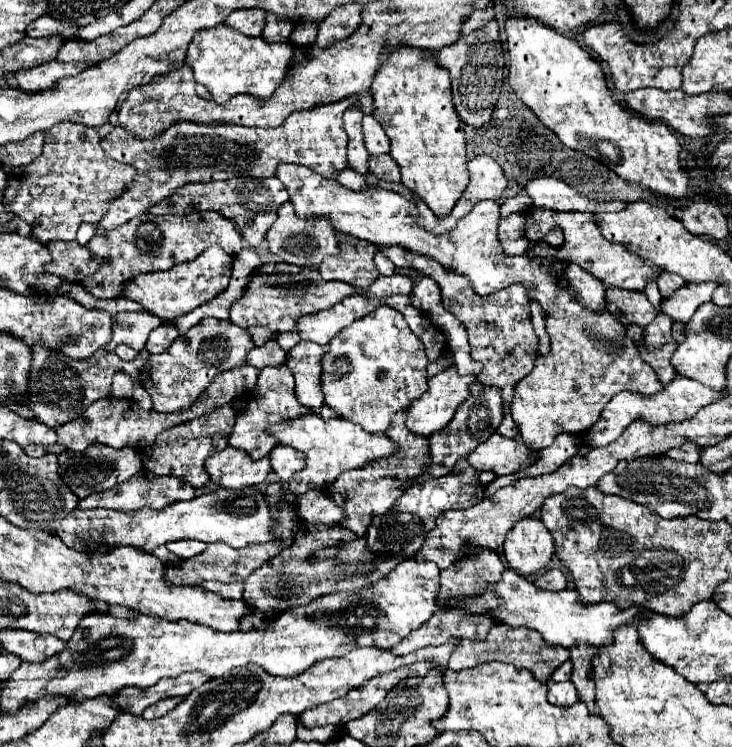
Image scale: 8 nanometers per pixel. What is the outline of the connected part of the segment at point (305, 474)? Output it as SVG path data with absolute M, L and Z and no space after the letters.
M308 412L304 416L292 418L292 420L282 420L276 422L268 428L268 434L278 442L278 444L288 444L294 446L296 450L306 454L306 467L294 475L292 480L288 480L288 490L296 496L308 492L308 490L328 490L330 482L338 478L344 470L358 468L370 460L390 456L396 452L396 444L386 436L386 434L370 434L364 432L358 424L344 420L344 418L330 418L324 420L318 412Z

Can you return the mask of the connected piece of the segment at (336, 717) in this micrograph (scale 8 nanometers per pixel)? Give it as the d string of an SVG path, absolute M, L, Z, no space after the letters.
M414 664L414 666L410 666L410 668L396 670L394 674L382 674L382 676L378 676L378 678L372 678L372 680L368 680L366 684L362 684L360 688L350 690L350 694L346 694L346 696L342 696L342 698L336 698L336 700L332 700L332 702L318 704L316 708L310 708L310 710L302 712L300 718L298 718L298 724L302 724L304 728L326 726L326 724L346 724L348 720L354 720L354 718L366 714L366 710L376 708L376 706L384 700L386 692L388 692L392 686L396 686L402 678L406 678L406 676L424 676L424 674L428 674L428 670L432 670L432 668L438 668L438 666L434 666L434 664Z

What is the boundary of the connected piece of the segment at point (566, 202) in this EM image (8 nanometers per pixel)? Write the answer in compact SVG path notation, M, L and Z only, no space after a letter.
M532 178L528 180L520 192L526 192L532 198L532 204L546 210L562 210L562 212L612 212L622 210L626 206L624 202L596 202L588 200L582 194L578 194L574 188L570 188L566 182L556 178Z

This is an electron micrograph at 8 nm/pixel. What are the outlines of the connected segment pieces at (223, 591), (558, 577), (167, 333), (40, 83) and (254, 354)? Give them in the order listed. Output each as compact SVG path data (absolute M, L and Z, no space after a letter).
M196 582L194 586L200 586L200 588L206 588L206 590L212 590L216 592L218 596L224 596L224 598L242 598L242 586L236 582L236 584L222 584L222 582Z
M548 568L542 574L538 574L532 584L542 588L542 590L554 590L556 592L556 590L566 588L566 576L558 568Z
M164 322L164 324L160 324L158 328L154 328L154 330L150 332L148 342L146 342L146 350L148 350L150 354L160 354L160 352L168 350L170 344L172 344L178 336L180 336L180 334L178 334L178 328L176 328L174 324L170 324L170 322Z
M54 60L54 62L34 66L34 68L16 70L12 76L22 90L42 90L46 86L52 86L58 78L66 78L68 74L78 74L78 70L84 70L86 66L88 66L86 62L62 64L62 62Z
M268 340L262 346L256 346L250 350L250 364L256 368L266 368L272 364L282 364L286 360L286 352L278 346L276 340Z

